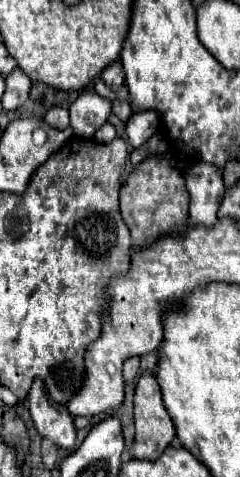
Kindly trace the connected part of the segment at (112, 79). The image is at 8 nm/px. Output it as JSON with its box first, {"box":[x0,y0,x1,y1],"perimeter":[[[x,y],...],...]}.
{"box":[100,62,124,92],"perimeter":[[[120,62],[110,64],[108,68],[104,68],[104,72],[100,74],[100,78],[104,80],[106,86],[112,86],[114,92],[118,92],[124,86],[124,70],[122,70],[122,64]]]}

